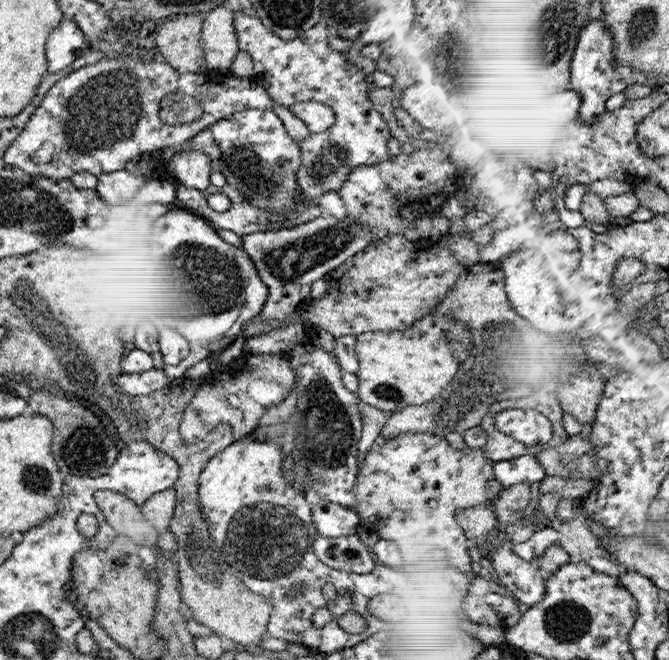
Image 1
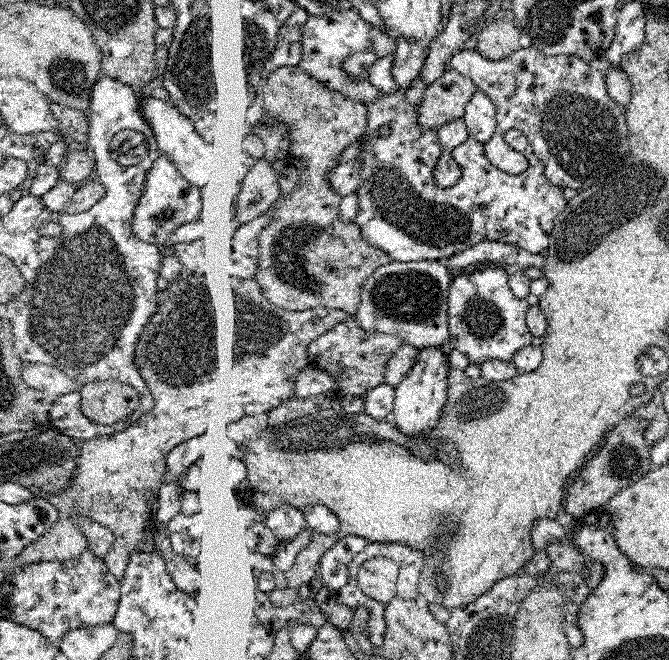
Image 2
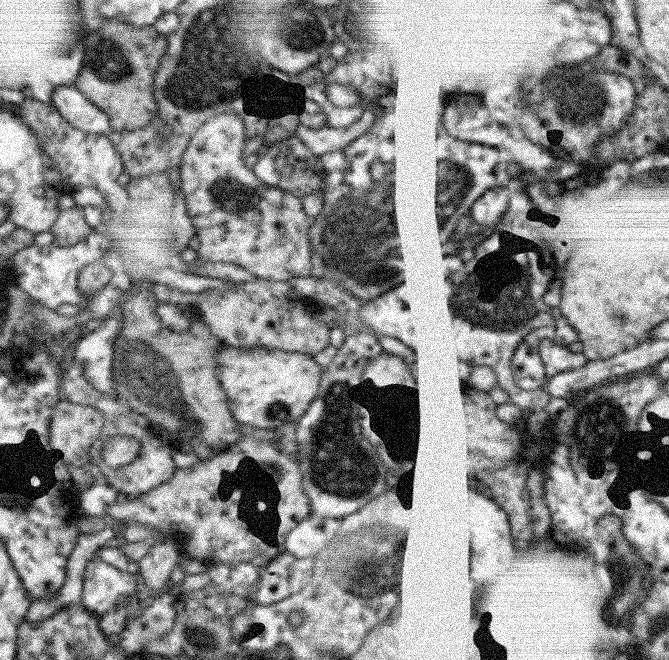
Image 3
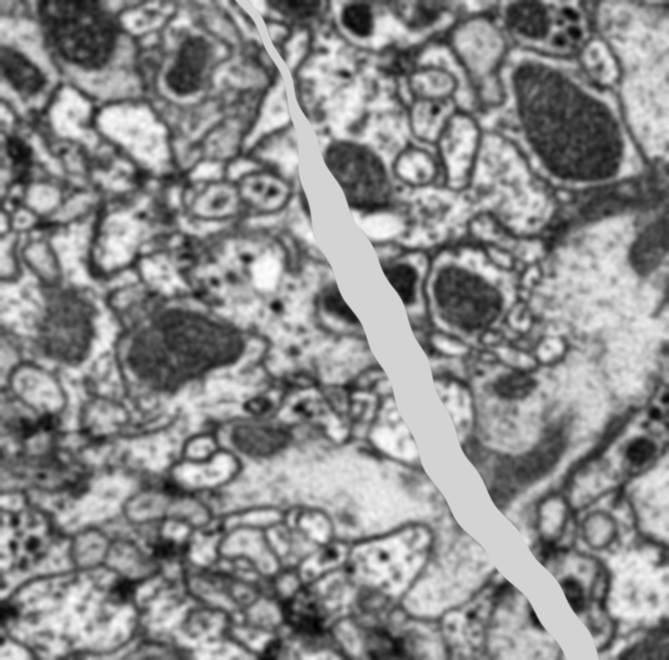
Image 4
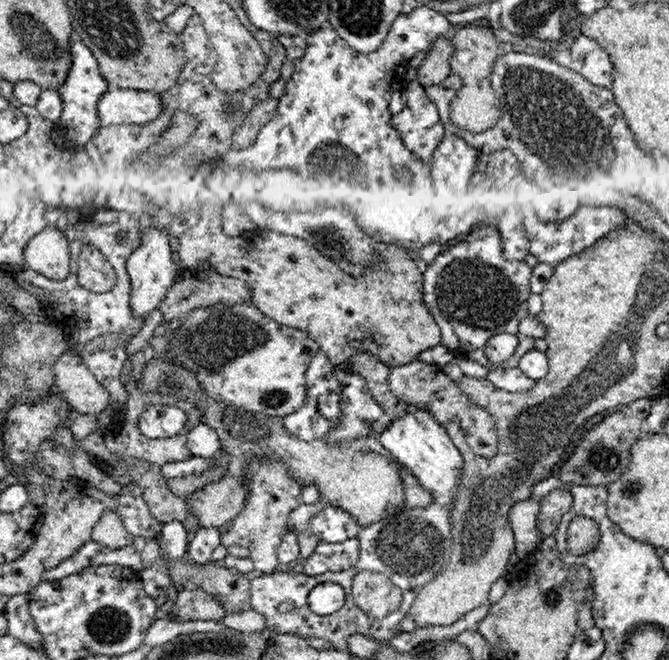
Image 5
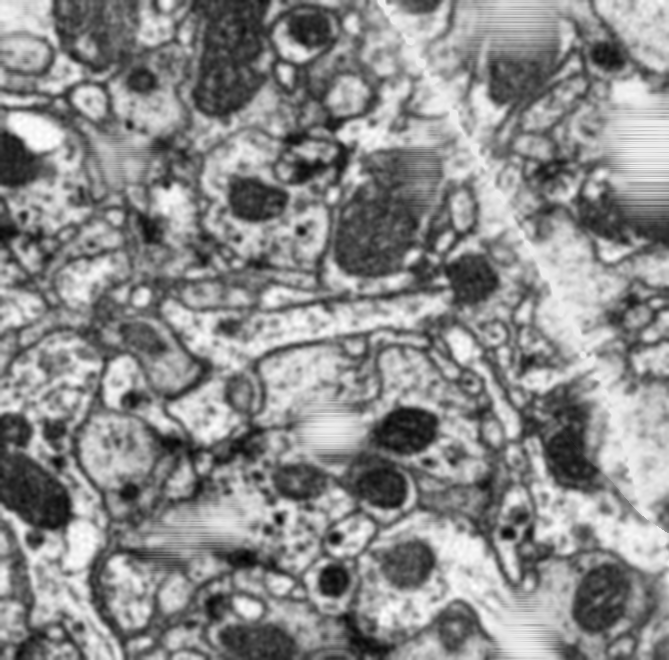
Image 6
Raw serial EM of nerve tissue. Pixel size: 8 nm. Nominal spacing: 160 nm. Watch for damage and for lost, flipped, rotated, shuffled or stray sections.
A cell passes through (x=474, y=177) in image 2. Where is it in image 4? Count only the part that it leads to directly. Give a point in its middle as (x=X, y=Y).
(x=355, y=125)

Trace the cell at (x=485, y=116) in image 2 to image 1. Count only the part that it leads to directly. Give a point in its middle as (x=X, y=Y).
(x=191, y=168)

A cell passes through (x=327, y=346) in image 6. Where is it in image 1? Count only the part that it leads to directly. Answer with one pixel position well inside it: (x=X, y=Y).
(x=396, y=368)

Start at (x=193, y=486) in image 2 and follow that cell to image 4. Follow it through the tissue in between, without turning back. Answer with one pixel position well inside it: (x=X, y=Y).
(x=196, y=476)

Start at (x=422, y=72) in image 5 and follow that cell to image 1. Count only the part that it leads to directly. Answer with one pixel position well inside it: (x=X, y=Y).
(x=219, y=46)

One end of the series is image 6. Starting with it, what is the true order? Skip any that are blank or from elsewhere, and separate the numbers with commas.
6, 3, 1, 5, 4, 2

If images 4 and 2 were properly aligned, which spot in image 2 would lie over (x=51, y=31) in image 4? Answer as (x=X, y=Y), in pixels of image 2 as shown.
(x=81, y=14)

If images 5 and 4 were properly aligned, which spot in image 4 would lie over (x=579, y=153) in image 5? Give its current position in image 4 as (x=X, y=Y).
(x=585, y=148)

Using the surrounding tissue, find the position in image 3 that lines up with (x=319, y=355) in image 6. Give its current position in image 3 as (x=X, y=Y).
(x=299, y=352)

